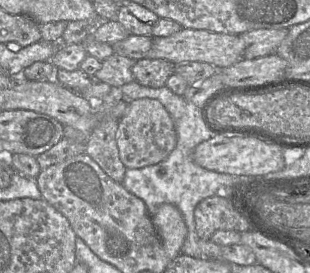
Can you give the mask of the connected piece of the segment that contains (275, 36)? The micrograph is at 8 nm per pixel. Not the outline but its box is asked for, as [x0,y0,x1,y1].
[239,29,289,59]

